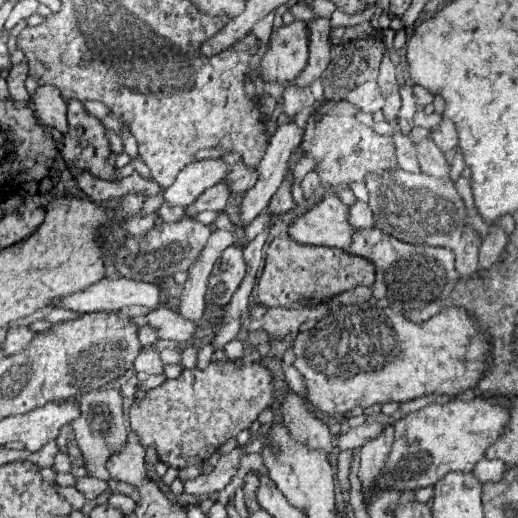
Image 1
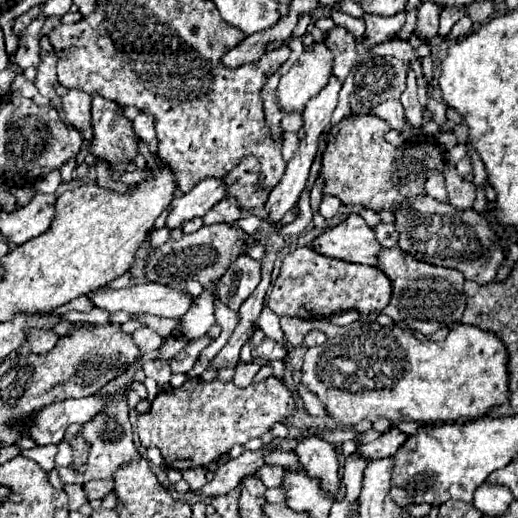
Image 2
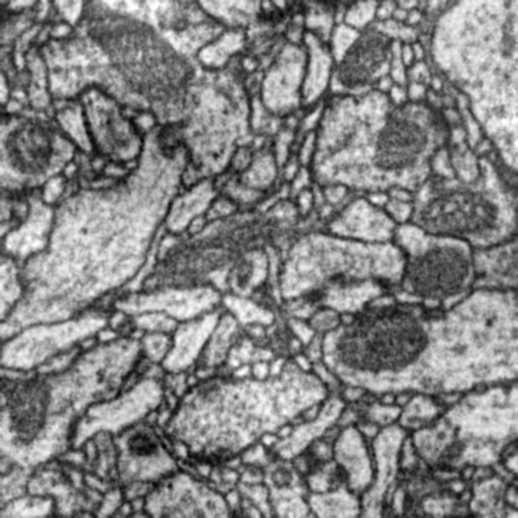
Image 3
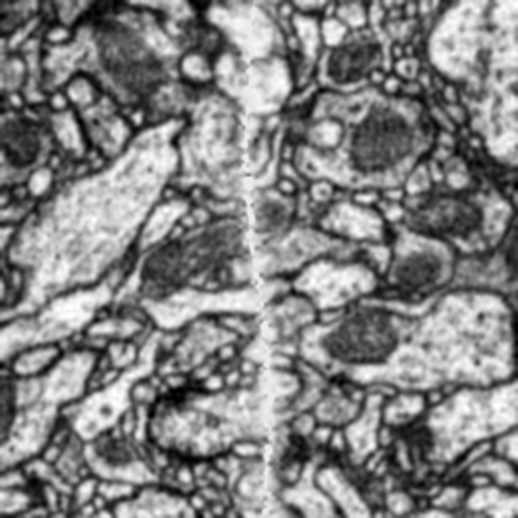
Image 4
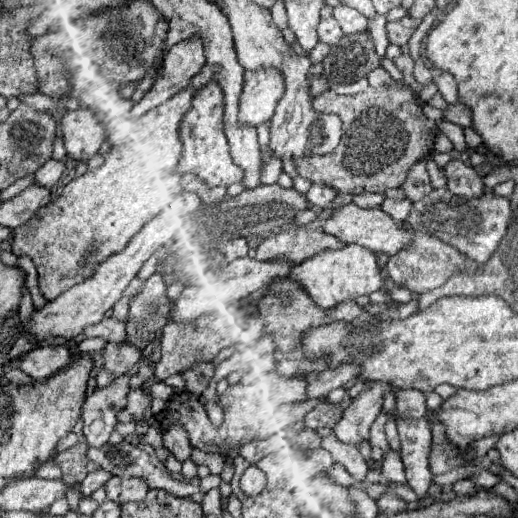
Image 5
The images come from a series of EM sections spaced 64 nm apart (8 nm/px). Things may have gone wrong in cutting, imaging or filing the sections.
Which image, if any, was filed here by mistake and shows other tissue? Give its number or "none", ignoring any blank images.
none

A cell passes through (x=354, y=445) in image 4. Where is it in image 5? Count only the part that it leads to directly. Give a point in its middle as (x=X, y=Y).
(x=354, y=430)

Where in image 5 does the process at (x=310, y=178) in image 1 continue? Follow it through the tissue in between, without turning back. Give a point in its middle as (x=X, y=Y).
(x=319, y=195)

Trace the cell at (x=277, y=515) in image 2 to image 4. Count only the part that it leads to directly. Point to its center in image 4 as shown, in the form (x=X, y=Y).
(x=305, y=498)

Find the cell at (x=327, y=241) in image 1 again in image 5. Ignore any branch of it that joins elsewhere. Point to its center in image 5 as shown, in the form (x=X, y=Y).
(x=370, y=228)

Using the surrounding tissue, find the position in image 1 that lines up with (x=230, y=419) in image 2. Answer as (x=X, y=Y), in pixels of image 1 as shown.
(x=225, y=410)

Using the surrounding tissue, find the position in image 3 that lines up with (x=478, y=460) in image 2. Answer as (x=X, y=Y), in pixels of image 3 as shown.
(x=505, y=424)

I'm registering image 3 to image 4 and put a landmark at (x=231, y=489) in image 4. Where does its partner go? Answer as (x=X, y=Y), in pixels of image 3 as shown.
(x=264, y=481)

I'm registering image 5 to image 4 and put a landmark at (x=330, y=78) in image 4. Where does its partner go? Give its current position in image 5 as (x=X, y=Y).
(x=326, y=79)

